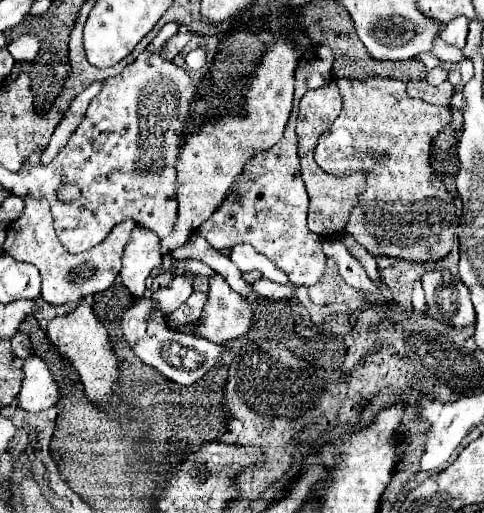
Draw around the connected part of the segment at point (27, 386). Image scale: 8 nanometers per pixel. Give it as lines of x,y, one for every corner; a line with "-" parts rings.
38,356
24,360
24,382
18,394
18,406
28,412
42,412
60,400
60,386
54,374

